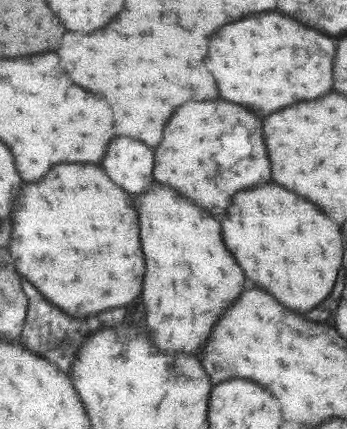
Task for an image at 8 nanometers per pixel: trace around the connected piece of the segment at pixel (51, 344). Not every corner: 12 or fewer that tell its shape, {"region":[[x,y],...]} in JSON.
{"region":[[25,279],[21,345],[69,376],[83,339],[125,309],[71,319]]}

